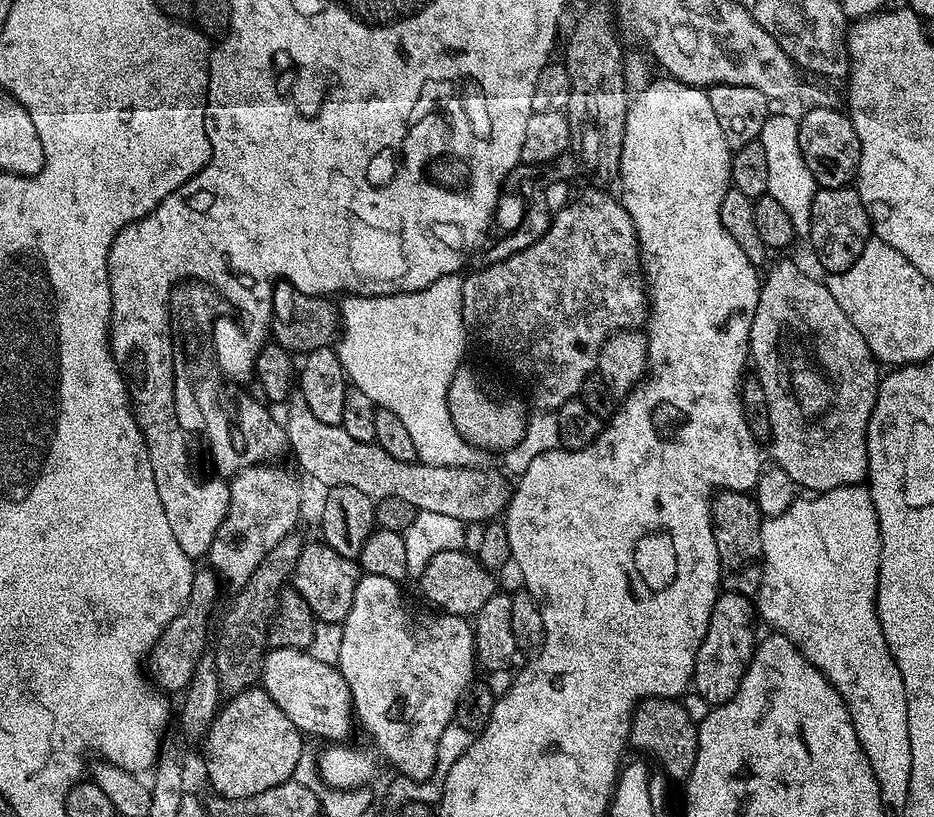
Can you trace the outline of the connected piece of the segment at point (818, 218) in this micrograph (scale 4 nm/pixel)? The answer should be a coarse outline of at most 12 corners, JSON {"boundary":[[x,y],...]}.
{"boundary":[[855,187],[814,194],[807,235],[828,272],[856,264],[870,221]]}

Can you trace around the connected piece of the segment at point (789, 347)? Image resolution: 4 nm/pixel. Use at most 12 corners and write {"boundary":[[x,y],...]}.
{"boundary":[[796,264],[760,286],[748,350],[775,467],[868,479],[881,365]]}

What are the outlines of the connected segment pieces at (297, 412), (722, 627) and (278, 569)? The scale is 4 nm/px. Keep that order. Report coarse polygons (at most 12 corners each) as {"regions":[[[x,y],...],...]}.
{"regions":[[[299,396],[283,417],[299,471],[373,501],[492,522],[510,484],[483,466],[398,462],[318,422]],[[721,591],[692,671],[712,706],[740,688],[758,636],[753,601]],[[282,538],[235,593],[215,639],[220,691],[257,683],[302,547]]]}

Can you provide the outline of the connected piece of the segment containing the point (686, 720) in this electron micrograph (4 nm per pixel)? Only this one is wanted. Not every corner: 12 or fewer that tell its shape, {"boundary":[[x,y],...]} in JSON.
{"boundary":[[650,696],[632,713],[631,747],[687,781],[698,724],[679,699]]}

